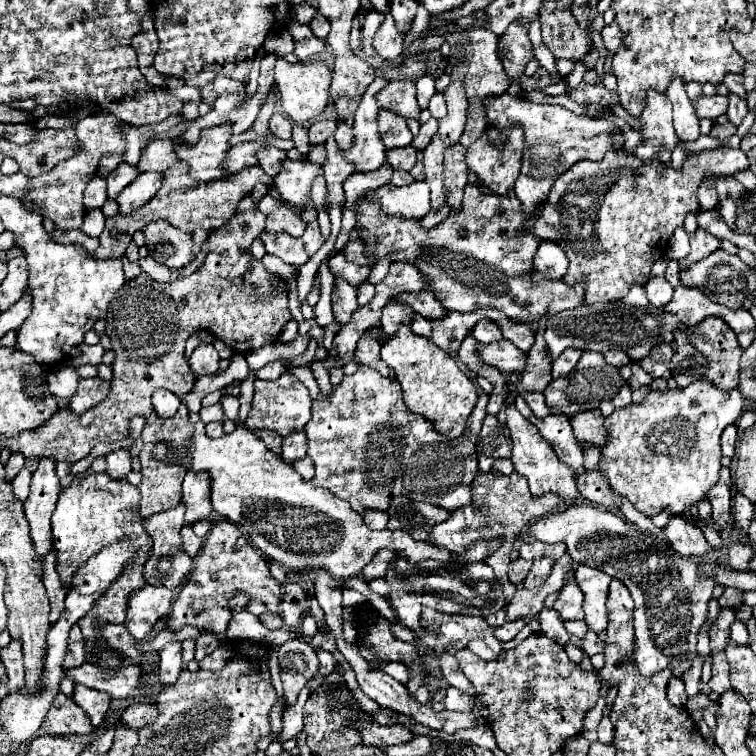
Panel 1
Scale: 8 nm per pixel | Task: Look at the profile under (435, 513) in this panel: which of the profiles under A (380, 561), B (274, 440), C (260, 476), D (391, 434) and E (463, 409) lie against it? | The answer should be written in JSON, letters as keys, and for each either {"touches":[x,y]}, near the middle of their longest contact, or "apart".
{"A":"apart","B":"apart","C":{"touches":[406,533]},"D":{"touches":[418,500]},"E":"apart"}

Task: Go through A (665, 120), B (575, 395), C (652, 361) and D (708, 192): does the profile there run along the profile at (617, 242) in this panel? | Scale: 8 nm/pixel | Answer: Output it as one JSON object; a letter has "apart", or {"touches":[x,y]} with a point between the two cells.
{"A":{"touches":[633,156]},"B":"apart","C":"apart","D":{"touches":[698,198]}}

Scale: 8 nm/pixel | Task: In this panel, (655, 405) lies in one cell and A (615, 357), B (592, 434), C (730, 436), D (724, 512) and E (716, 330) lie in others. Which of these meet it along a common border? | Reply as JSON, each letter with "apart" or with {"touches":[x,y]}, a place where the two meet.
{"A":"apart","B":{"touches":[607,433]},"C":{"touches":[720,437]},"D":{"touches":[715,483]},"E":{"touches":[716,385]}}

